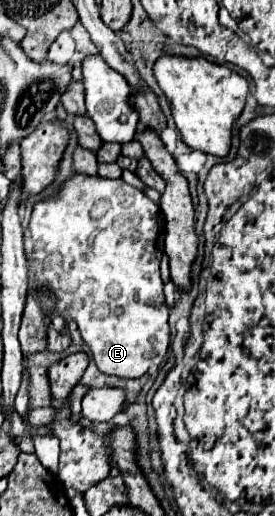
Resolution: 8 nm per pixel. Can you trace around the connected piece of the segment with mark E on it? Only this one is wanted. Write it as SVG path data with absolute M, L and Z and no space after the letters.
M75 171L69 179L65 179L61 183L59 191L55 191L51 197L35 203L31 219L29 219L29 233L33 239L33 255L41 267L41 273L43 273L43 279L45 279L45 285L49 289L51 299L55 301L57 309L63 315L65 313L75 315L81 337L87 343L87 347L91 349L99 371L103 371L107 375L135 379L135 377L145 375L153 365L159 365L163 361L167 347L169 347L169 323L167 323L169 309L167 309L167 303L163 297L163 281L161 281L161 273L159 273L159 263L161 263L161 257L165 251L165 221L161 217L161 211L157 211L157 203L153 203L141 189L125 183L123 179L105 179L99 175L87 175L87 173Z

